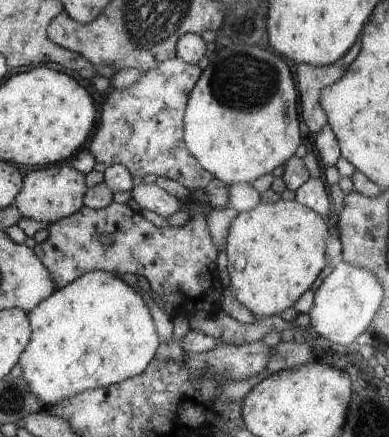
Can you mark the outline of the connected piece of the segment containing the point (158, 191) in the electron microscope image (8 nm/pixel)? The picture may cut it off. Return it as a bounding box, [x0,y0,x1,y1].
[130,181,183,217]

